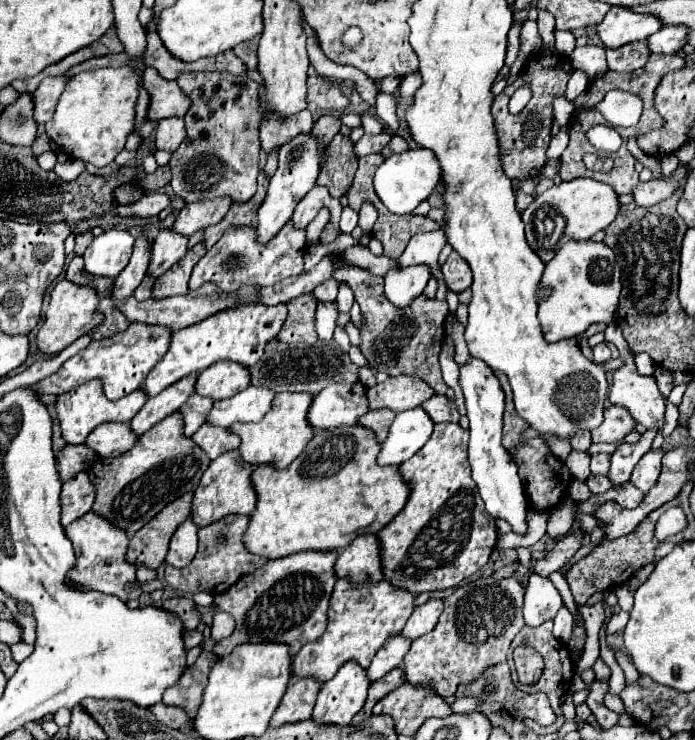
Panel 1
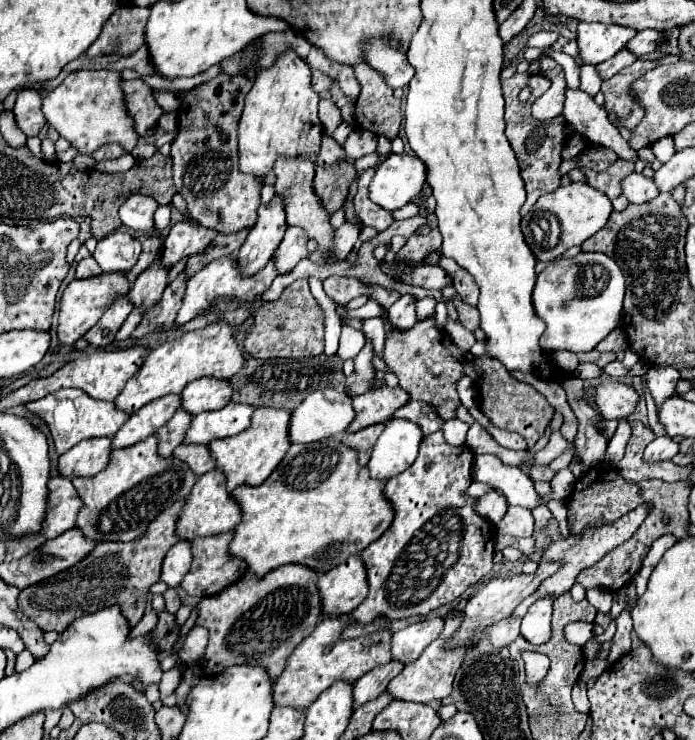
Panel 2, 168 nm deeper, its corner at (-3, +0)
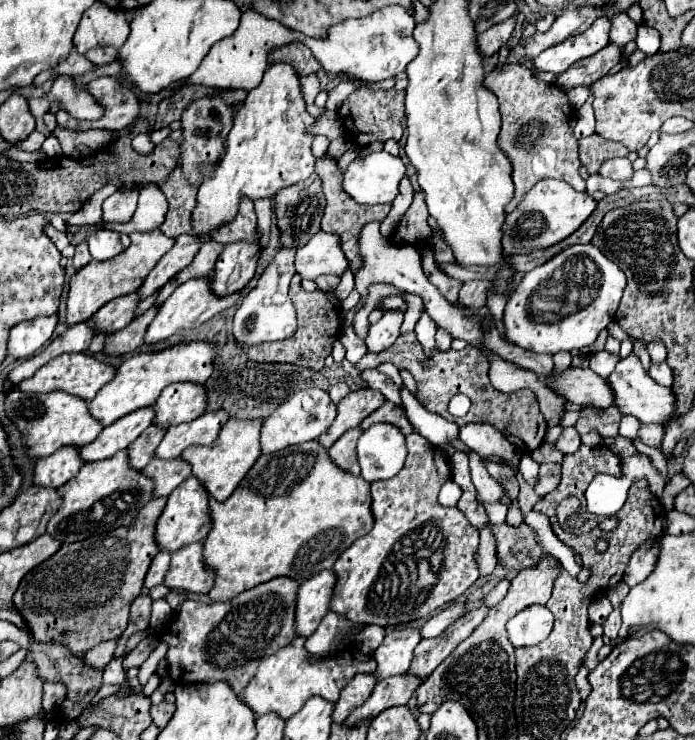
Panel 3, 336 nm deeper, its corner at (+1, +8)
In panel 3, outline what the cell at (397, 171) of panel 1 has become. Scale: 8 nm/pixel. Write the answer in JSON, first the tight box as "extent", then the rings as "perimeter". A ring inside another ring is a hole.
{"extent":[343,151,405,205],"perimeter":[[[387,151],[369,153],[355,159],[345,171],[343,189],[367,205],[393,203],[399,193],[399,181],[405,177],[405,163]]]}

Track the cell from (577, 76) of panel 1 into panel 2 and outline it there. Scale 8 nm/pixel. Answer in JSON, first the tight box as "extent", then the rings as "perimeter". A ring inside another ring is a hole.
{"extent":[563,89,637,161],"perimeter":[[[569,89],[565,99],[563,115],[569,125],[575,127],[577,133],[585,135],[591,143],[613,149],[621,159],[637,161],[637,153],[629,147],[629,143],[621,137],[615,125],[609,123],[605,107],[597,105],[585,91]]]}

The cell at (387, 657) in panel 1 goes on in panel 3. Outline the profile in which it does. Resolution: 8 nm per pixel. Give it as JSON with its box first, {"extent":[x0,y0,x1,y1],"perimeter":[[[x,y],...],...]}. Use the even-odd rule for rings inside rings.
{"extent":[333,673,377,723],"perimeter":[[[361,673],[355,675],[349,685],[341,691],[339,701],[335,703],[335,711],[333,711],[333,721],[341,723],[345,721],[357,707],[361,707],[361,703],[371,695],[373,687],[377,683],[377,677],[373,673]]]}

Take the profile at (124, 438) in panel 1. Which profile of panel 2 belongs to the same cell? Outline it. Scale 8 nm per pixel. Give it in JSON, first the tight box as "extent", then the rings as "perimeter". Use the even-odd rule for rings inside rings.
{"extent":[57,439,111,477],"perimeter":[[[85,439],[85,443],[77,443],[77,447],[69,449],[59,457],[57,471],[63,477],[91,477],[107,463],[111,447],[111,439]]]}

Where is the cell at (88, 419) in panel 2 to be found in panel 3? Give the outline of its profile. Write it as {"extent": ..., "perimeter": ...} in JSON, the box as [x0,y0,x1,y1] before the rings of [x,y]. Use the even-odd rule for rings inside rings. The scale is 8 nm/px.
{"extent":[5,389,101,457],"perimeter":[[[11,389],[5,399],[5,413],[7,417],[17,423],[21,429],[25,443],[29,447],[29,455],[33,457],[49,457],[59,447],[65,445],[77,445],[83,447],[91,443],[101,433],[101,423],[89,415],[89,405],[81,397],[63,393],[63,391],[51,391],[51,393],[21,393],[19,389]]]}

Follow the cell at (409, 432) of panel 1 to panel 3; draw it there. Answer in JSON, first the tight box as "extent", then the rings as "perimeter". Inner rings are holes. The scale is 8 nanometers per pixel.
{"extent":[357,423,405,483],"perimeter":[[[377,423],[363,431],[357,441],[361,477],[369,483],[395,477],[405,465],[405,435],[391,423]]]}

